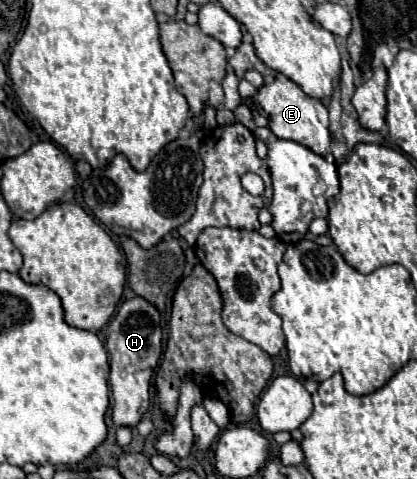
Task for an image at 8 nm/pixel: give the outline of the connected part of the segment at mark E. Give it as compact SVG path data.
M276 78L274 82L258 88L256 94L252 96L252 108L256 108L262 116L270 120L270 130L278 138L294 140L320 156L326 156L330 152L332 136L328 130L328 108L318 98L304 94L304 90L292 80Z

